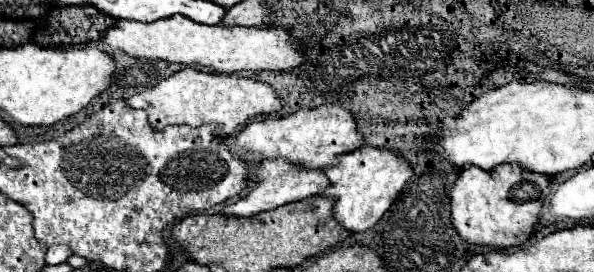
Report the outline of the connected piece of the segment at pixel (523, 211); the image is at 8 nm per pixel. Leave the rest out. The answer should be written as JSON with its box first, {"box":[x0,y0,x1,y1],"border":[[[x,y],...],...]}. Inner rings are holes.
{"box":[450,164,550,248],"border":[[[502,164],[490,172],[478,166],[470,166],[460,174],[452,190],[452,200],[450,200],[452,224],[458,230],[458,234],[466,242],[472,242],[472,244],[486,244],[486,246],[496,246],[496,248],[522,246],[534,234],[534,226],[540,220],[540,208],[548,194],[550,194],[550,176],[524,170],[520,164]]]}

